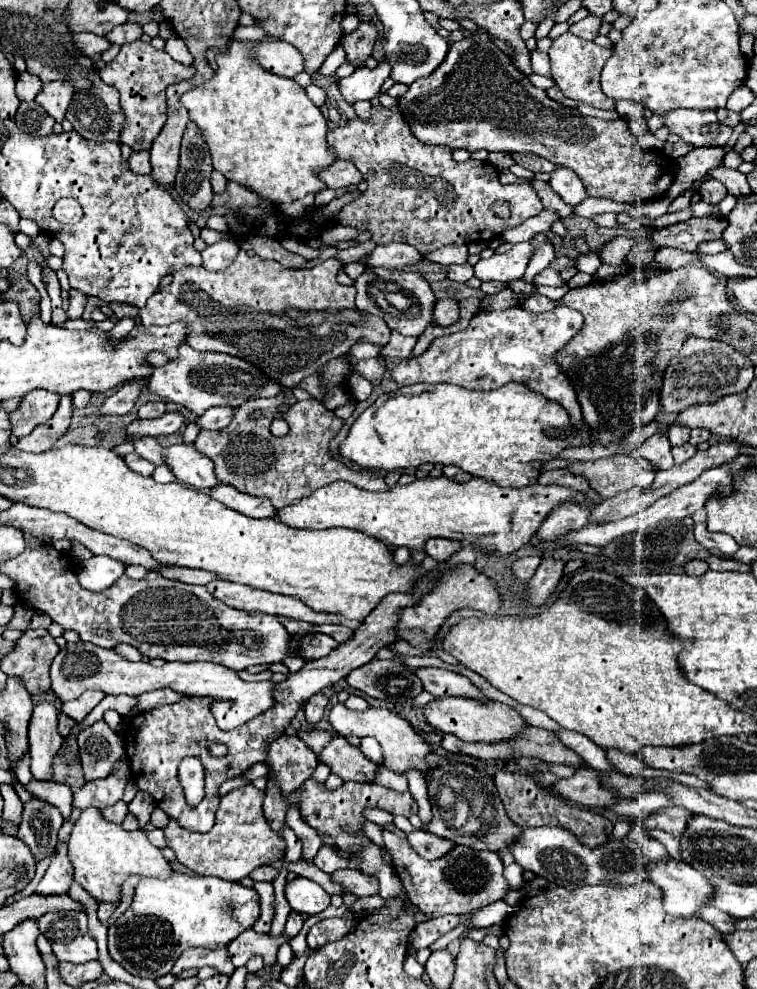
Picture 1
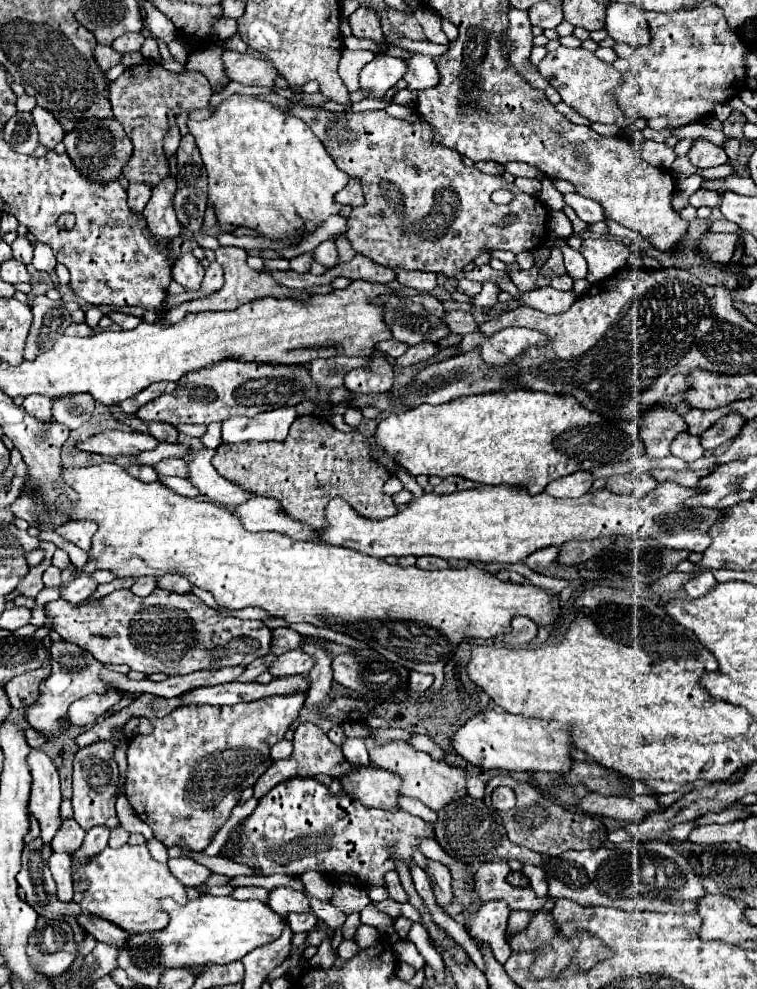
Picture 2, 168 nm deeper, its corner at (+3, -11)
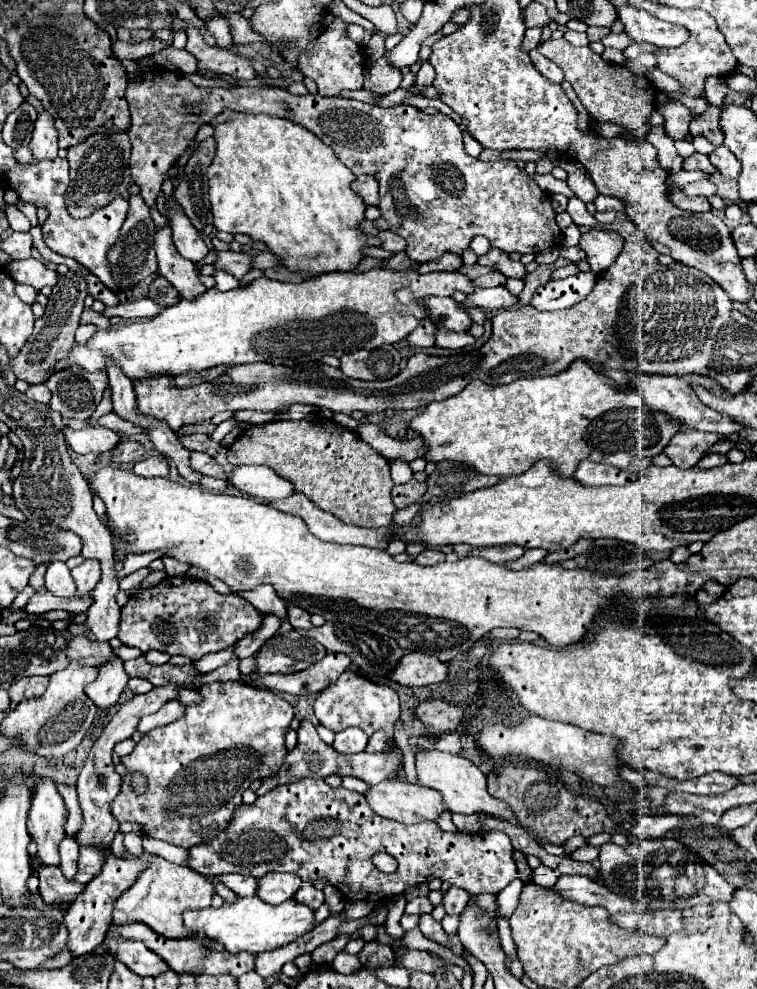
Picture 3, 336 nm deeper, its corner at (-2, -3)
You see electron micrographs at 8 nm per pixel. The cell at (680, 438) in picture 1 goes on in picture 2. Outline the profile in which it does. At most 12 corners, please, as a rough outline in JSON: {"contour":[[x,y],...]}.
{"contour":[[681,433],[671,443],[671,455],[683,461],[703,457],[701,437]]}

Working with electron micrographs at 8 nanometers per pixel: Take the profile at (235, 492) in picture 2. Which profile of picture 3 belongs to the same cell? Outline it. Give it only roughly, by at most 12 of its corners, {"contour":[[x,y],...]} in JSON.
{"contour":[[234,467],[226,481],[248,497],[284,499],[294,485],[268,467]]}

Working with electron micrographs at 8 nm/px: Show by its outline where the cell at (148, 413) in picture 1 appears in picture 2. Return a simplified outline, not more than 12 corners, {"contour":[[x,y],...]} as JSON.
{"contour":[[149,423],[157,441],[177,443],[177,429],[167,423]]}

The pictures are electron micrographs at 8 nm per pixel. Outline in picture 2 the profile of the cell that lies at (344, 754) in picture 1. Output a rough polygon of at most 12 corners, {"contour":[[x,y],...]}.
{"contour":[[369,765],[341,783],[365,807],[399,809],[401,779]]}

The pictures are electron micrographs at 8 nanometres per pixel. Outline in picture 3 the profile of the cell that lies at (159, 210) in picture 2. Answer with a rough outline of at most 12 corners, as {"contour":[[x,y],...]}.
{"contour":[[170,225],[156,229],[158,273],[184,299],[204,293],[194,263],[178,255]]}

